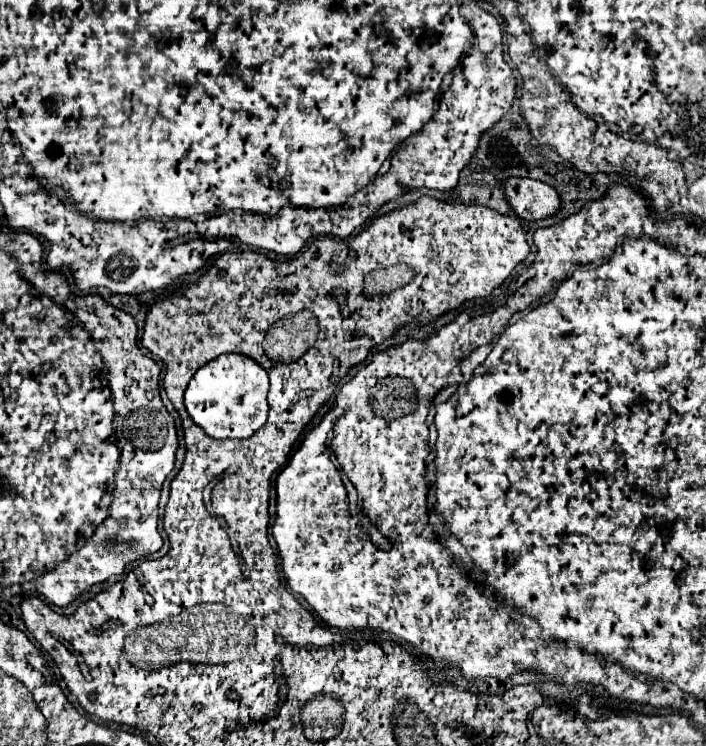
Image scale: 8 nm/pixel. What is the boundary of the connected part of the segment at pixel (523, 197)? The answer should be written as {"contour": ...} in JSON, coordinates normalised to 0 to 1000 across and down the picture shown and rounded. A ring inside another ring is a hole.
{"contour":[[[739,237],[714,240],[711,256],[725,283],[745,296],[779,291],[793,277],[790,259],[779,248],[756,240],[739,240]]]}

